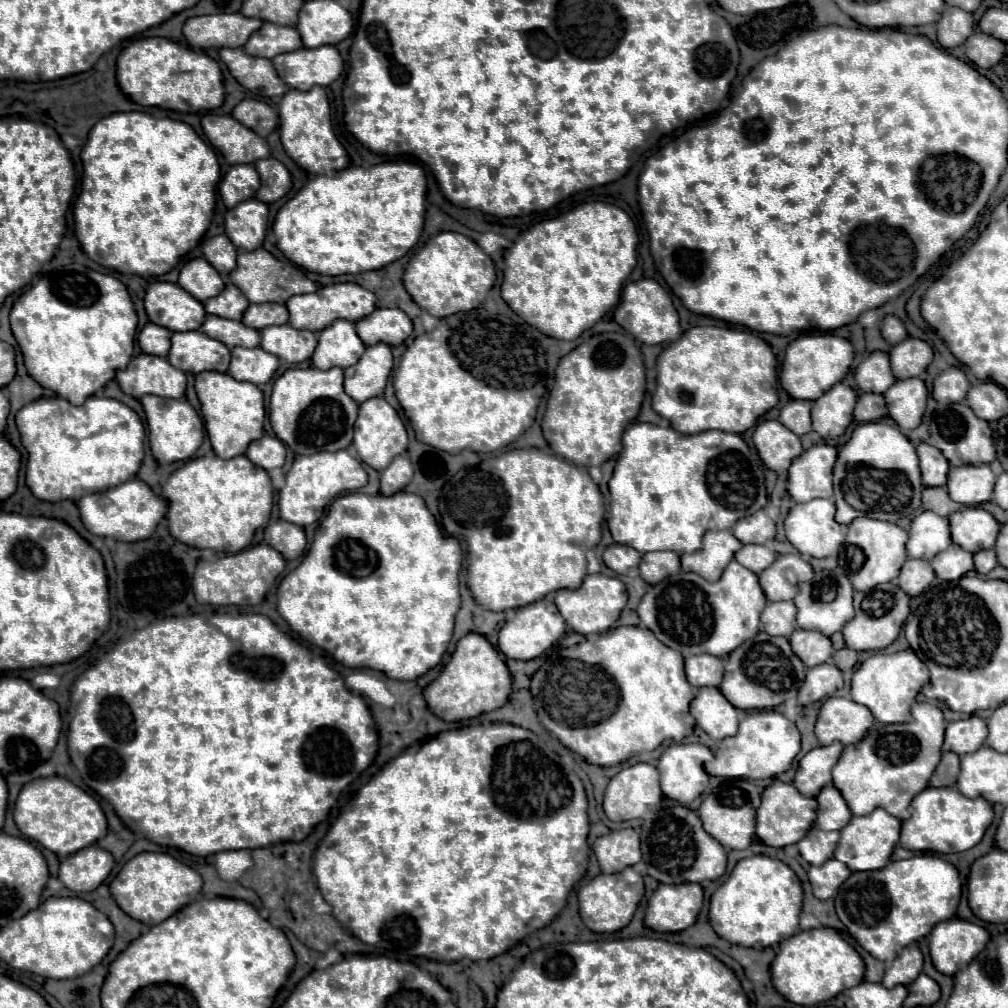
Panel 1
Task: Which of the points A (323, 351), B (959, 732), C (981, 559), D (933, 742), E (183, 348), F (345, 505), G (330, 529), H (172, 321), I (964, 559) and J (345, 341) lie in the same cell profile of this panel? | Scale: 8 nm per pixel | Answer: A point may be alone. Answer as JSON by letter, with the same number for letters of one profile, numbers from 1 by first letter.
{"A":1,"B":2,"C":3,"D":4,"E":5,"F":6,"G":6,"H":7,"I":8,"J":1}

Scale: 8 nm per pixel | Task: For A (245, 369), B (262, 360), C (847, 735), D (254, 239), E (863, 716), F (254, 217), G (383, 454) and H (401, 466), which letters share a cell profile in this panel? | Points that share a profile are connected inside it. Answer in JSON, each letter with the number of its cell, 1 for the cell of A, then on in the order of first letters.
{"A":1,"B":1,"C":2,"D":3,"E":2,"F":3,"G":4,"H":5}

